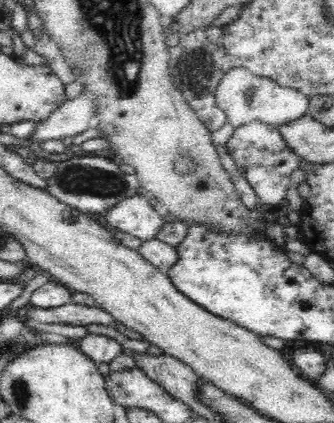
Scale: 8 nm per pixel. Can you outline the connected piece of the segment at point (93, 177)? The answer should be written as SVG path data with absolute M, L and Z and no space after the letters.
M79 155L68 161L54 162L56 167L49 179L46 179L45 191L56 197L62 203L82 212L93 214L108 211L113 205L128 197L142 195L142 184L137 174L127 174L125 168L116 160L112 161L97 156L80 157Z

